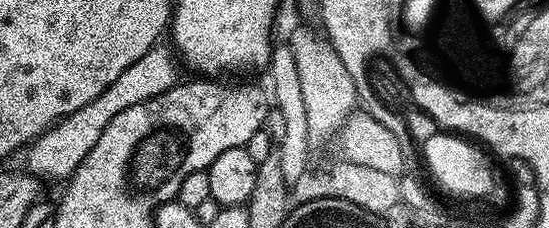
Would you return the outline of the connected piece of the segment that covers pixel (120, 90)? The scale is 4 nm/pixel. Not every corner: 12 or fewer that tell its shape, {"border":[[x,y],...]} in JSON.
{"border":[[168,45],[39,135],[28,173],[69,179],[107,124],[177,85]]}

